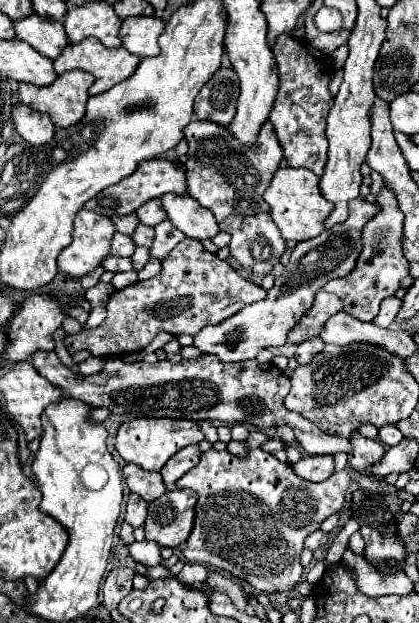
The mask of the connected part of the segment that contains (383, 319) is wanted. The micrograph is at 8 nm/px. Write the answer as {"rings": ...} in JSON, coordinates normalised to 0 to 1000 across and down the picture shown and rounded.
{"rings":[[[926,477],[921,483],[912,483],[907,499],[902,499],[897,512],[893,512],[893,522],[931,525],[940,509],[945,509],[945,502],[955,499],[955,490],[959,490],[959,480],[950,480],[950,477]]]}

